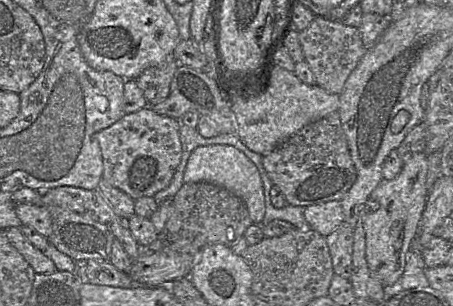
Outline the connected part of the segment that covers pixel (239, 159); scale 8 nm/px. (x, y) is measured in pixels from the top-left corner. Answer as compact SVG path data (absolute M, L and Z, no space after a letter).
M231 145L197 147L190 155L183 177L184 183L210 182L224 187L246 205L254 224L262 222L265 215L265 194L260 172L256 165L239 149Z

